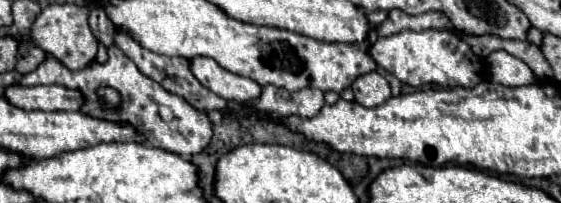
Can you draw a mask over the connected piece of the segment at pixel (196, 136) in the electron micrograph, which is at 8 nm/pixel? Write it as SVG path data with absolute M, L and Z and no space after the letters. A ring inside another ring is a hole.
M111 46L109 48L109 60L105 64L97 64L91 62L89 66L85 66L83 70L67 70L59 60L55 60L51 54L47 56L47 60L31 74L25 74L21 78L23 86L37 86L37 84L57 84L57 86L65 86L71 90L79 90L83 94L83 106L81 112L91 116L91 118L99 118L99 120L109 120L109 122L119 122L119 124L131 124L135 126L135 130L145 138L145 144L155 146L155 148L163 148L167 152L179 154L183 158L189 158L193 154L199 154L211 140L211 122L207 118L207 114L195 110L191 104L187 104L183 98L173 96L169 92L165 92L157 82L145 78L137 66L117 48ZM99 86L111 86L115 90L121 92L123 104L119 110L105 110L101 108L101 102L97 98L97 88ZM163 108L169 108L171 116L163 116Z

